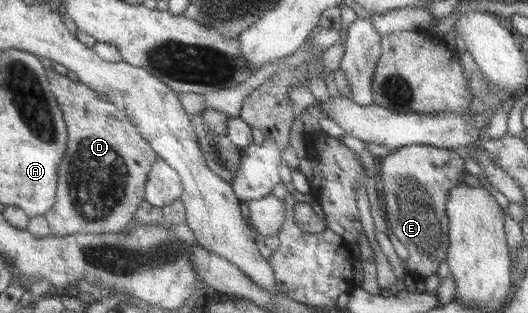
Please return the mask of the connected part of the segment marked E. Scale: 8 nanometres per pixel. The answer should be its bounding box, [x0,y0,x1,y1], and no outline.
[381,145,465,281]

